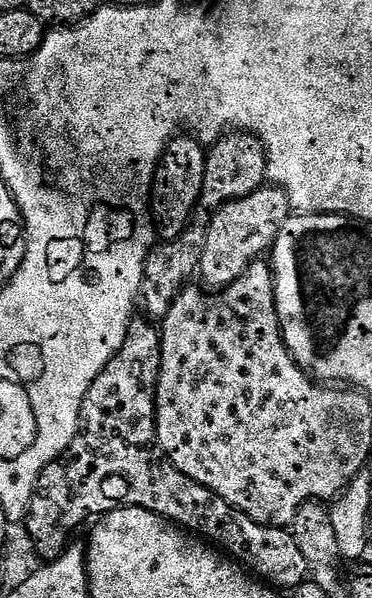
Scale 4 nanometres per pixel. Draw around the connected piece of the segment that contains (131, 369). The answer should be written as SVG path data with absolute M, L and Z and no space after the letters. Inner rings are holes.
M144 313L131 316L126 332L125 343L116 357L107 362L101 376L94 381L94 387L82 401L83 416L80 427L80 441L67 449L64 461L68 465L64 468L64 475L76 479L89 479L90 463L94 473L94 463L100 463L100 449L161 449L157 435L157 424L154 421L154 393L151 392L157 384L157 377L162 367L162 344L159 328L153 324L151 318ZM115 381L132 381L134 387L128 391L136 391L140 385L142 393L123 394L127 387L113 387Z

